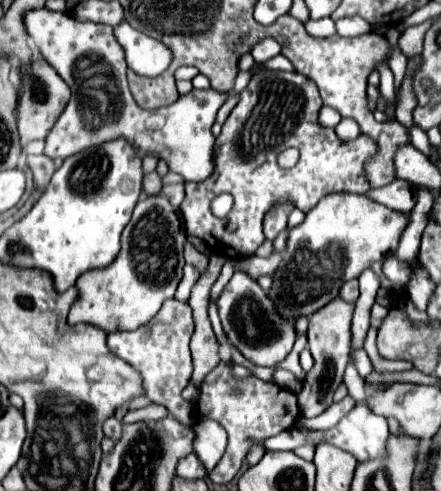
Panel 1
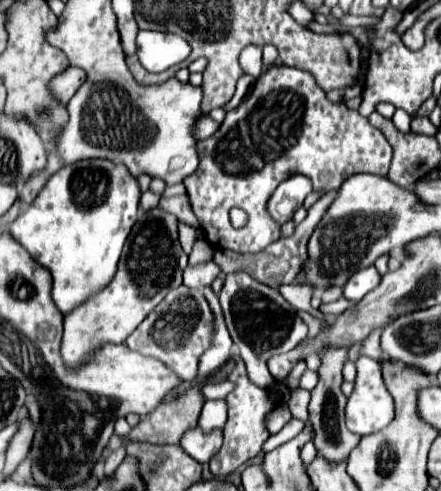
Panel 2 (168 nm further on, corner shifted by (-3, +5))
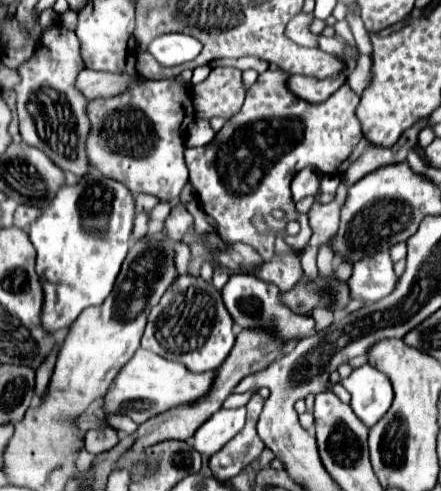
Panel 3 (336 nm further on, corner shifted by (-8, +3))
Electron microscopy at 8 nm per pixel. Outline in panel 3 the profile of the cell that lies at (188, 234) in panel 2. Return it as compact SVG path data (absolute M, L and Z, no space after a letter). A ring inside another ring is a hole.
M174 203L172 205L172 211L170 211L170 217L166 219L166 231L168 231L168 237L176 243L180 243L182 235L190 229L192 225L192 215L188 213L188 209L184 207L184 203Z

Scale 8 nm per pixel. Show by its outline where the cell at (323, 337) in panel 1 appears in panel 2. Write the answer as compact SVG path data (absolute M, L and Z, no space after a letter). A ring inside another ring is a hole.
M327 347L321 353L321 367L319 367L319 383L315 385L315 389L311 391L311 401L309 401L309 421L315 429L315 437L313 443L317 447L317 453L323 455L325 459L341 461L345 457L349 457L351 449L359 443L359 435L351 433L345 427L345 403L347 397L341 391L341 383L343 383L343 363L347 361L347 349L345 347Z

